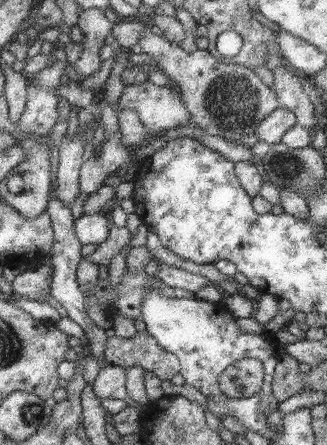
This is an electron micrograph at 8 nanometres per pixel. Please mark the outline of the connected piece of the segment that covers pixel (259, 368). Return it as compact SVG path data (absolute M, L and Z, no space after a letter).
M253 358L232 363L219 376L220 388L230 398L252 398L262 390L266 372L262 362Z

